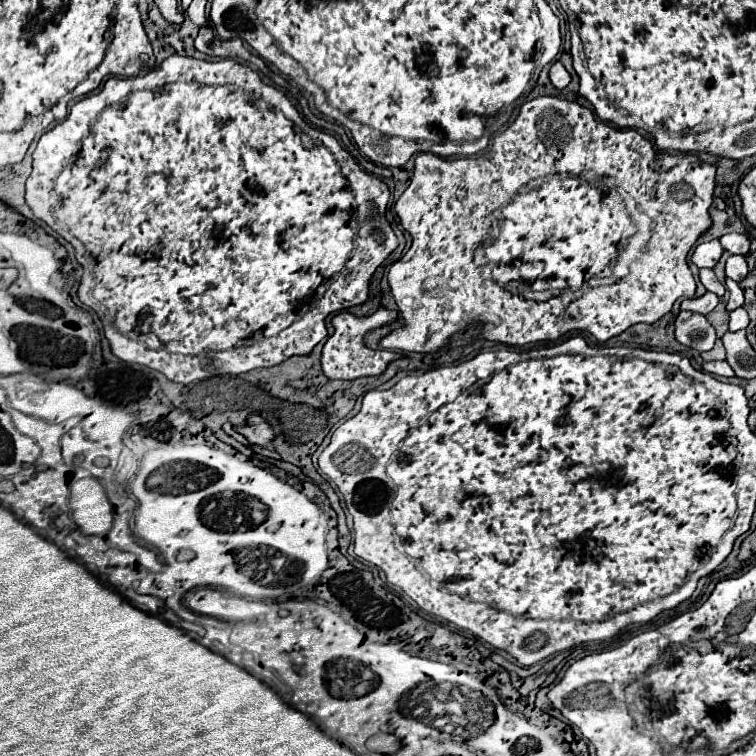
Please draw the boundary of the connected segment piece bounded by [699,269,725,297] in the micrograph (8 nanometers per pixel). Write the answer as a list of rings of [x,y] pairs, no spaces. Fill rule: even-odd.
[[[699,269],[699,279],[701,279],[701,283],[703,283],[703,287],[705,287],[707,291],[715,293],[717,297],[723,297],[725,285],[717,281],[717,277],[715,277],[715,273],[713,273],[711,269]]]

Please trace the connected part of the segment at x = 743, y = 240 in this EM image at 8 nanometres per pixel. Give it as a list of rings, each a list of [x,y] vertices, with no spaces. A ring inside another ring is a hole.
[[[727,233],[727,235],[723,235],[719,241],[721,241],[723,249],[729,251],[729,253],[745,255],[745,253],[749,251],[749,239],[747,239],[747,235],[743,235],[743,233]]]

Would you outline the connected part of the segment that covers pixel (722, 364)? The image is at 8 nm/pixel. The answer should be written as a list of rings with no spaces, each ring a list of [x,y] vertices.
[[[705,361],[703,371],[713,373],[713,375],[723,375],[723,377],[733,377],[735,375],[727,361]]]

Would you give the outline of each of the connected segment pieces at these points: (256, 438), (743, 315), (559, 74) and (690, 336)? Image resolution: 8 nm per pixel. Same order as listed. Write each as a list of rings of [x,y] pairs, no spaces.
[[[251,415],[249,417],[249,423],[251,423],[251,427],[235,427],[241,435],[245,435],[251,443],[255,443],[255,445],[263,445],[263,447],[271,447],[271,439],[273,439],[273,431],[271,431],[271,427],[265,427],[265,423],[263,423],[263,419],[261,417],[257,417],[257,415]]]
[[[737,307],[729,313],[729,331],[739,331],[745,329],[747,325],[749,325],[749,317],[743,307]]]
[[[555,61],[555,63],[551,65],[551,69],[549,69],[549,79],[551,79],[551,83],[553,83],[557,89],[565,89],[565,87],[569,85],[569,81],[571,81],[571,77],[569,77],[569,73],[567,73],[567,69],[563,67],[561,61]]]
[[[681,311],[675,317],[673,325],[675,325],[675,339],[685,347],[691,347],[701,353],[711,349],[715,343],[715,329],[705,319],[705,315]]]

